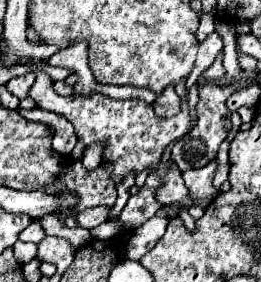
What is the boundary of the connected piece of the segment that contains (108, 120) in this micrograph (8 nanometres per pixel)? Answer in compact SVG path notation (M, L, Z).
M217 32L211 33L199 44L194 68L185 82L185 94L181 98L181 112L175 114L175 116L171 116L171 118L159 118L159 116L155 116L153 106L147 104L145 100L139 100L139 98L113 100L113 98L103 96L99 92L89 94L89 96L59 96L59 94L55 94L55 90L51 86L51 78L43 70L35 70L37 82L33 84L29 96L43 110L57 112L57 114L65 116L73 124L75 134L85 144L85 148L89 148L93 142L97 142L97 144L105 142L103 164L113 164L111 178L113 178L115 184L121 184L127 174L135 174L137 176L145 168L155 170L159 166L161 156L167 150L167 146L173 144L175 140L183 138L187 132L191 132L191 128L195 126L195 122L191 120L189 106L187 106L189 88L197 82L202 71L208 69L213 64L217 54L222 49L223 42Z

